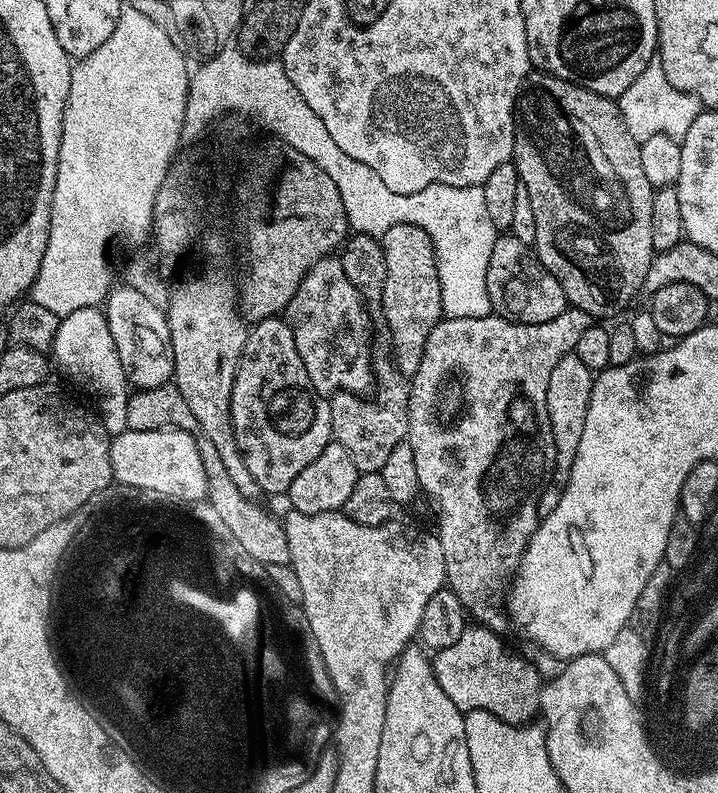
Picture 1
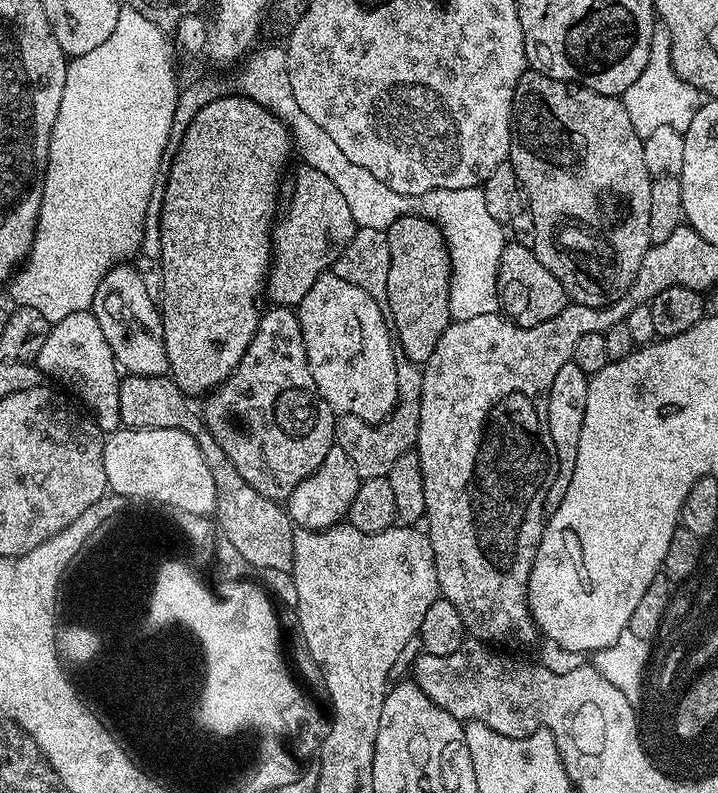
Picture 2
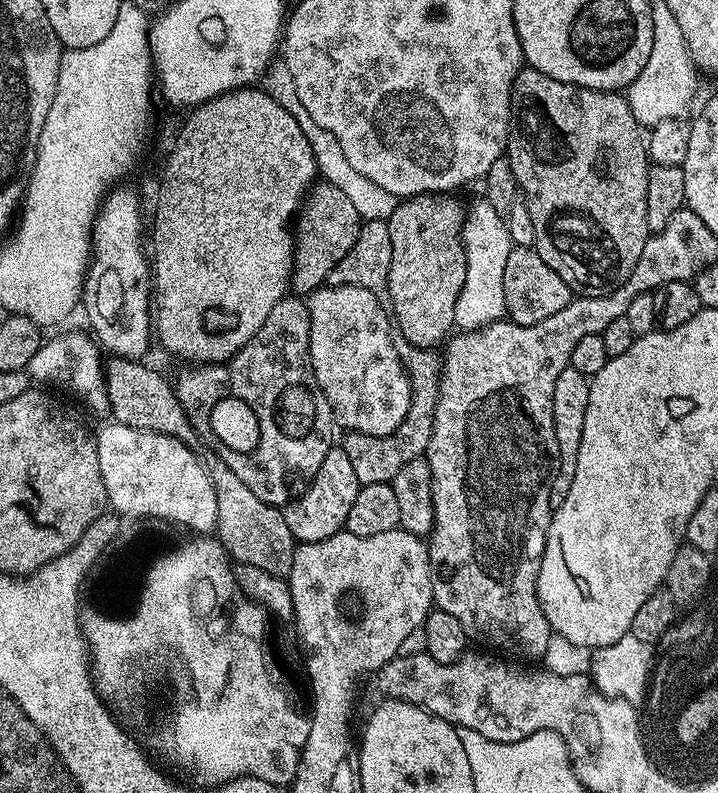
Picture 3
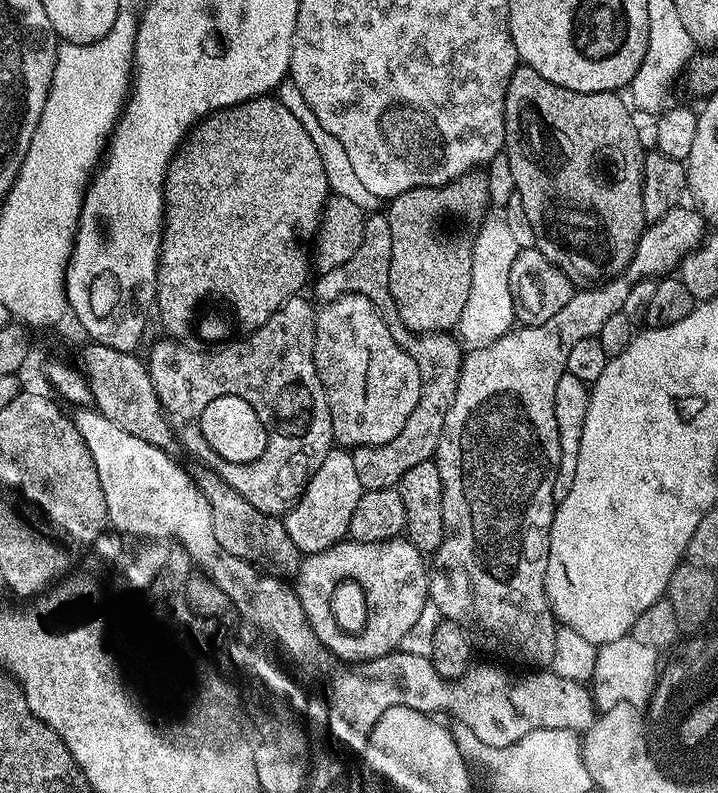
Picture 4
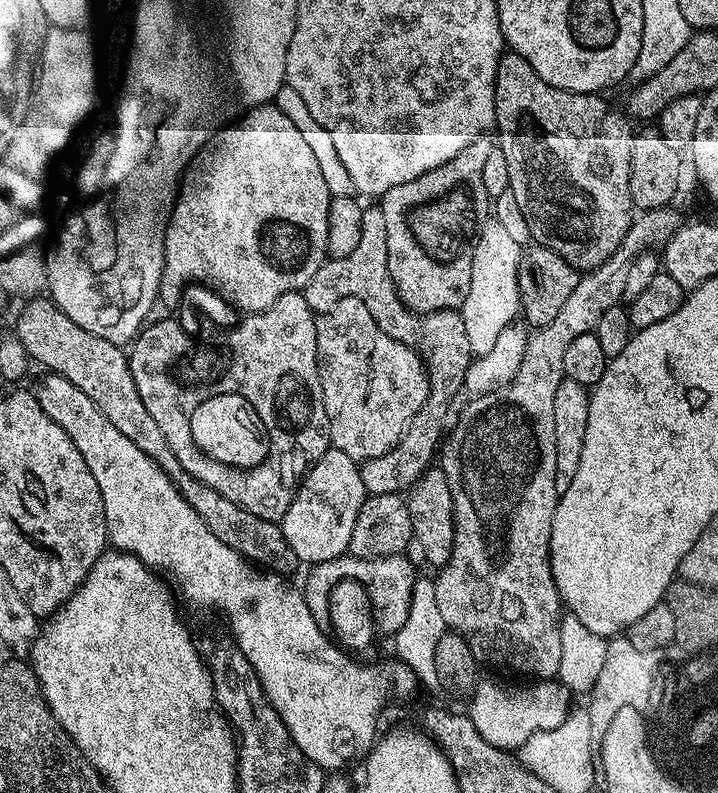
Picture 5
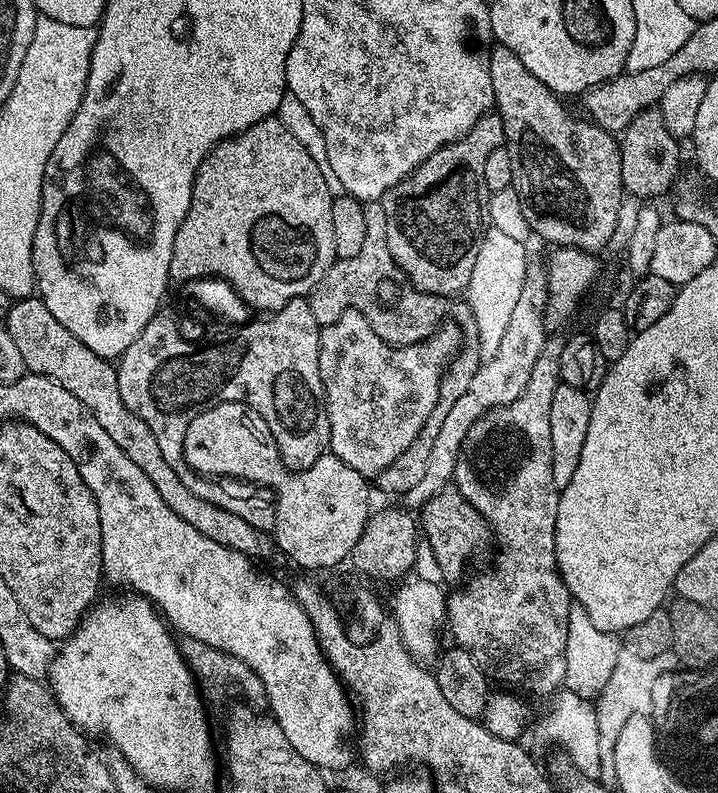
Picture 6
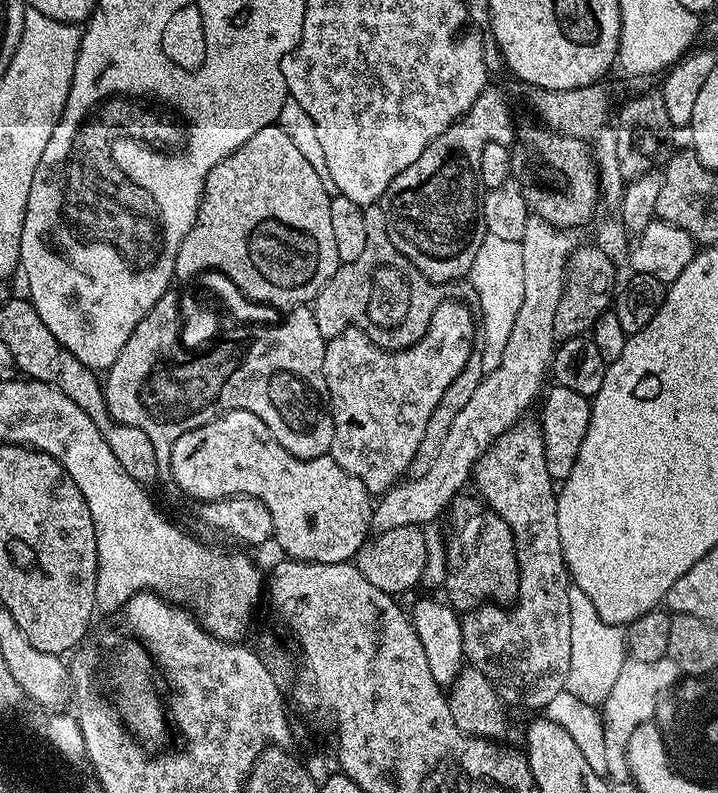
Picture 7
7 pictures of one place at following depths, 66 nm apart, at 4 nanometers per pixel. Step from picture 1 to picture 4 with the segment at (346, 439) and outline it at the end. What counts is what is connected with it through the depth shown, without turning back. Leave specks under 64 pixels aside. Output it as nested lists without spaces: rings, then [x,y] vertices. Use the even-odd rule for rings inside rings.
[[[405,331],[402,343],[406,354],[414,358],[420,375],[420,397],[418,406],[414,406],[414,414],[406,418],[406,426],[402,426],[402,434],[382,446],[366,446],[351,449],[354,467],[358,473],[358,482],[363,491],[396,488],[406,470],[418,466],[418,462],[433,459],[436,447],[442,438],[442,426],[446,422],[446,414],[452,405],[452,399],[458,386],[460,367],[465,353],[460,352],[462,344],[455,335],[448,332],[419,332]]]

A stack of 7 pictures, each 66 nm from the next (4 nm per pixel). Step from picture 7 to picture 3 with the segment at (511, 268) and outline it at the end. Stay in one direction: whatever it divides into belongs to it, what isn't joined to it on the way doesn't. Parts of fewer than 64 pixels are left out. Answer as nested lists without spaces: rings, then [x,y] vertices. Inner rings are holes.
[[[479,198],[467,209],[464,217],[464,254],[466,256],[466,280],[458,294],[458,302],[454,302],[455,327],[460,330],[475,330],[484,328],[496,320],[505,319],[504,287],[502,274],[506,274],[506,258],[510,258],[510,250],[514,247],[510,238],[507,219],[494,206],[490,206],[487,198]]]

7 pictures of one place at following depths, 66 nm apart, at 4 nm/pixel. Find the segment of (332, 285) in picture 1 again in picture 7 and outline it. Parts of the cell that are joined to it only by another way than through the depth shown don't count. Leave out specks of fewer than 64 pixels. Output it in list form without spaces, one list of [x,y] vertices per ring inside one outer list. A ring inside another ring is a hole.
[[[452,298],[441,304],[438,310],[434,310],[434,318],[430,318],[430,326],[426,330],[426,334],[422,334],[422,338],[418,342],[414,342],[414,346],[403,348],[401,352],[389,352],[386,348],[379,348],[361,328],[355,326],[347,328],[342,334],[331,337],[324,345],[324,381],[328,387],[328,402],[334,418],[334,442],[330,455],[338,462],[338,466],[342,466],[342,470],[346,470],[346,474],[354,474],[354,478],[358,478],[358,482],[362,482],[362,486],[366,486],[369,493],[383,494],[405,479],[406,473],[414,462],[414,454],[418,454],[418,446],[422,446],[422,438],[426,434],[430,414],[434,414],[434,410],[438,406],[442,394],[446,394],[450,382],[454,382],[454,378],[458,378],[458,374],[462,374],[462,370],[469,367],[471,360],[468,359],[471,356],[473,359],[474,353],[477,351],[477,317],[474,315],[473,309],[471,312],[466,305],[459,304],[460,302],[459,299]]]

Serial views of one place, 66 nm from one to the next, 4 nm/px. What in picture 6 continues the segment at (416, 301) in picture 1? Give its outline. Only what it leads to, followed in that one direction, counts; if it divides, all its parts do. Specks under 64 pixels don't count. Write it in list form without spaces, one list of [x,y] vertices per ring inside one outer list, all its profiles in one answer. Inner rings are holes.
[[[495,114],[483,116],[462,139],[430,154],[426,162],[402,178],[402,182],[395,184],[382,198],[386,210],[386,246],[390,246],[394,262],[408,275],[408,281],[419,292],[456,298],[467,289],[486,231],[486,205],[490,195],[484,184],[486,158],[502,147],[504,131],[500,117]]]

